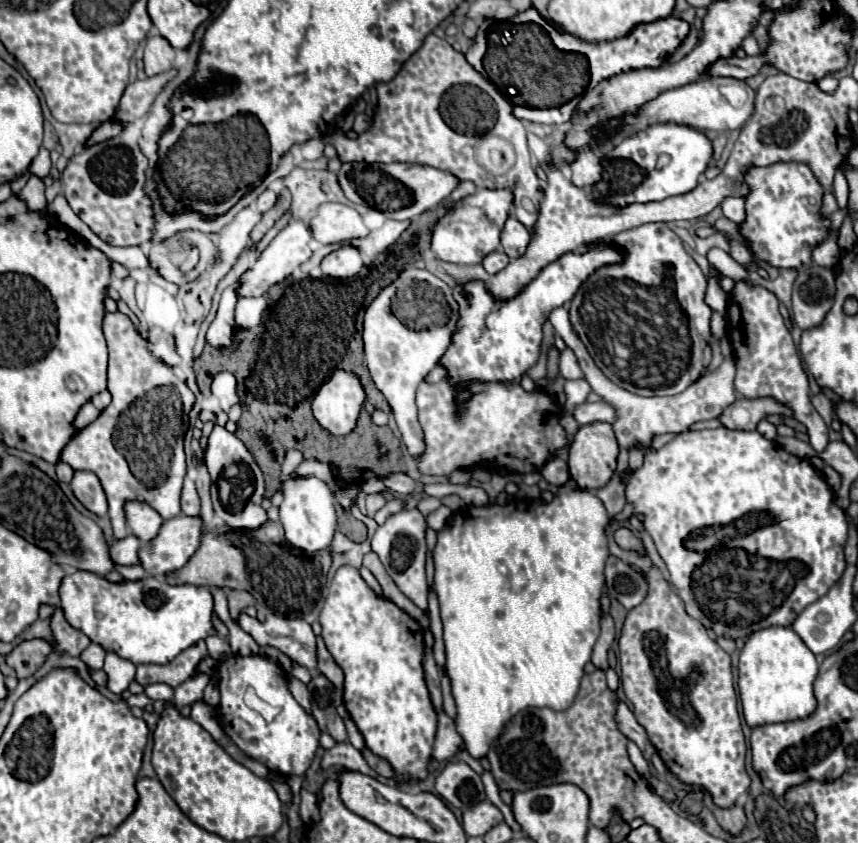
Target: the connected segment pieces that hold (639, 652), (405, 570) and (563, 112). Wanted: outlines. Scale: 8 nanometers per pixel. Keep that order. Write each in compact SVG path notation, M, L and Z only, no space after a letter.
M657 567L647 573L647 579L649 595L629 611L619 637L621 685L669 771L681 783L705 789L721 809L731 809L741 795L751 791L731 659L707 635L703 623L687 615L685 605L677 609L677 597L669 601L671 587Z
M417 509L403 511L391 515L373 535L371 545L373 551L379 555L381 563L385 565L389 577L395 581L395 585L423 611L427 613L427 581L425 581L425 515Z
M583 95L575 97L575 101L567 101L567 105L559 107L559 109L535 109L535 107L523 107L512 104L513 115L517 119L525 119L525 121L533 121L533 123L547 123L547 125L563 125L569 123L573 119L573 111L577 111Z

